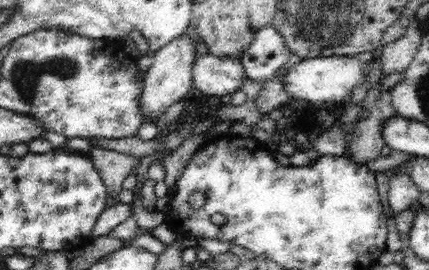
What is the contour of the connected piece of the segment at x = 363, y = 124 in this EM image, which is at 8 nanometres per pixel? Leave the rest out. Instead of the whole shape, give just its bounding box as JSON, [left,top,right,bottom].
[344,91,397,166]

